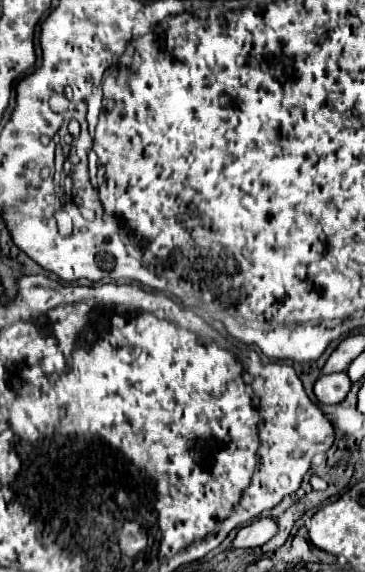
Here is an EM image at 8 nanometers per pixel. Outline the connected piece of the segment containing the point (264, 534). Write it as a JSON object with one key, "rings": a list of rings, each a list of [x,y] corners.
{"rings":[[[261,517],[251,525],[239,529],[237,537],[231,543],[231,549],[255,549],[265,545],[277,533],[277,521]]]}

